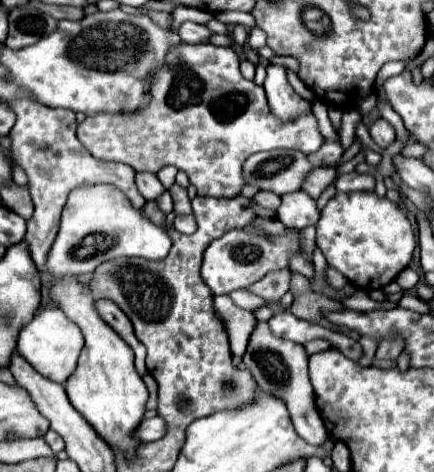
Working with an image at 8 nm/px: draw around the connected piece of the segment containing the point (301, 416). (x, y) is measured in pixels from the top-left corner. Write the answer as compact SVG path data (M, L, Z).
M257 322L257 328L251 334L247 352L243 356L243 364L253 374L255 382L259 384L259 388L263 392L273 394L287 404L297 434L305 442L309 442L313 446L321 446L327 440L327 430L325 430L325 424L323 424L319 412L315 410L315 394L313 394L313 386L311 386L309 374L307 374L307 358L309 356L301 344L273 336L267 322Z

